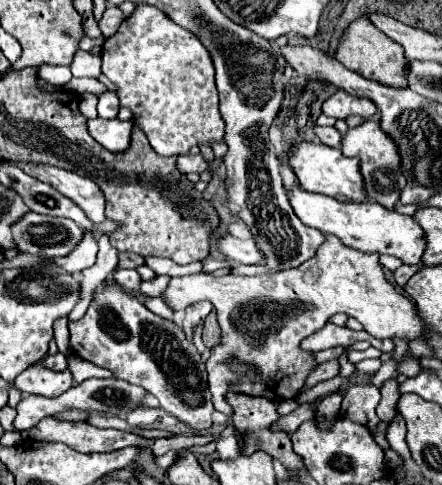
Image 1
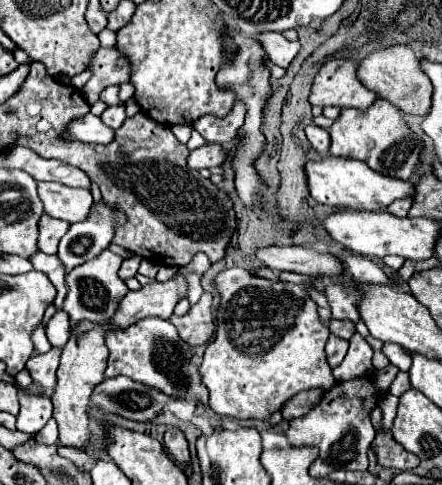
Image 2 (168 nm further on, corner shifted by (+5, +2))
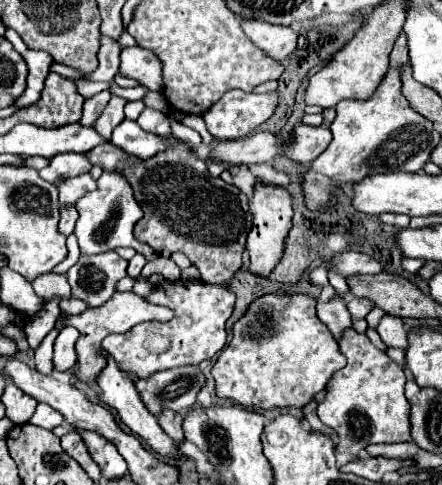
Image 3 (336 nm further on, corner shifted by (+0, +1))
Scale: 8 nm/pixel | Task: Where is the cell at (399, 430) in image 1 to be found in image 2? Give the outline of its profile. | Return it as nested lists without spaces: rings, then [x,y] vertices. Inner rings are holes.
[[[399,372],[399,374],[397,374],[397,380],[391,384],[389,392],[391,392],[391,394],[395,394],[395,396],[405,394],[405,392],[411,388],[411,384],[407,382],[407,378],[409,378],[409,374],[407,374],[407,372]]]

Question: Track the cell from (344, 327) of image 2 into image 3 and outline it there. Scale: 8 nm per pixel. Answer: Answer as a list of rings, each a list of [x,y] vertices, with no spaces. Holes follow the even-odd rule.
[[[352,297],[348,301],[348,311],[352,317],[366,317],[372,307],[374,307],[374,303],[370,299],[364,299],[364,297]]]

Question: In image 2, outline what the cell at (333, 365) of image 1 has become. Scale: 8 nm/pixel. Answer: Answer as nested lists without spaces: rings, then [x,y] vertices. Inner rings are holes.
[[[335,336],[329,338],[329,342],[325,346],[325,354],[327,354],[327,362],[329,362],[331,368],[335,368],[337,364],[341,364],[341,360],[347,354],[347,346],[349,344],[345,340],[341,340],[341,338],[335,338]]]

